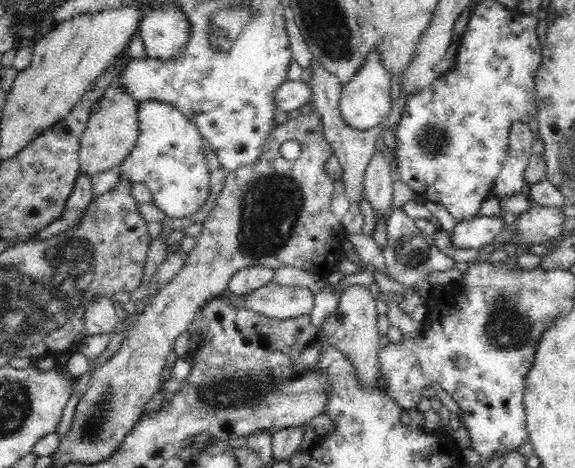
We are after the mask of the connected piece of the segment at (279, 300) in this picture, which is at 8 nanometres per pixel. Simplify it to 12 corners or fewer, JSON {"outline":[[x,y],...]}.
{"outline":[[275,281],[249,296],[227,292],[233,307],[272,319],[312,313],[315,295]]}

